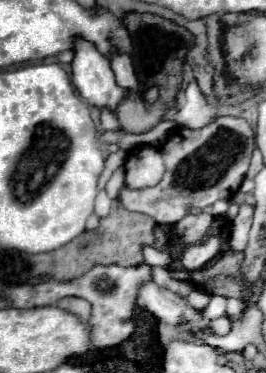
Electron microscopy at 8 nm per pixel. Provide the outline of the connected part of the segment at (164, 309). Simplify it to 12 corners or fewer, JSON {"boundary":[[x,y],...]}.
{"boundary":[[152,280],[138,290],[138,306],[182,332],[208,330],[226,314],[226,298],[212,296],[200,314]]}

